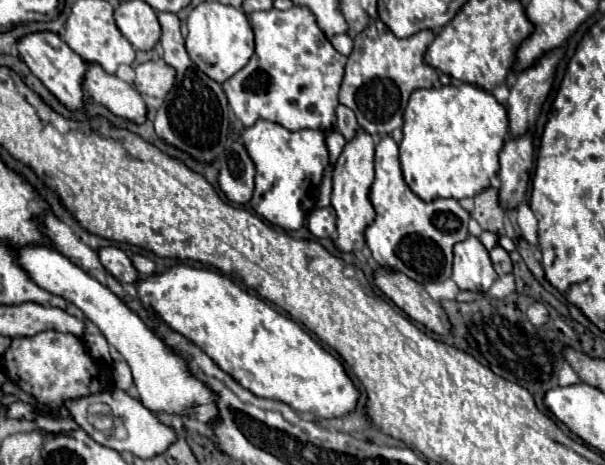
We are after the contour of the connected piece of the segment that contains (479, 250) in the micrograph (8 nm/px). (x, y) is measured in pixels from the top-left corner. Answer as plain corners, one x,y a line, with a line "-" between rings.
468,235
456,243
452,279
460,289
468,291
488,291
498,279
490,255
478,237

